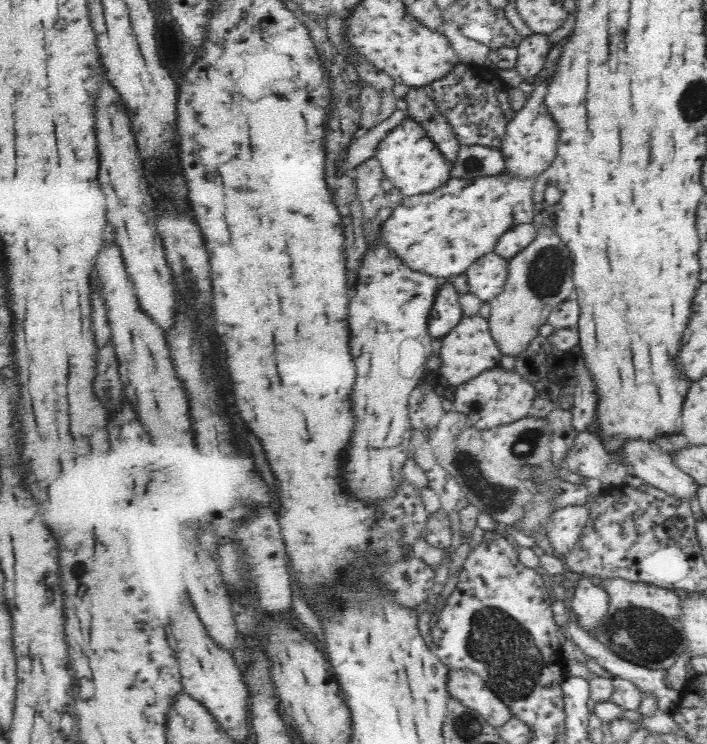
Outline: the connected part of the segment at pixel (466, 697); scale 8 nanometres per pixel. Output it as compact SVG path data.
M449 669L445 676L445 685L450 697L459 700L467 709L480 713L495 727L513 718L511 712L487 687L484 679L470 669Z

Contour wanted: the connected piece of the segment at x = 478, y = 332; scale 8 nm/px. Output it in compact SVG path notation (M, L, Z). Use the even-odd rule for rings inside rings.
M485 313L472 314L470 317L464 316L460 323L440 340L440 347L438 355L442 365L437 372L446 378L452 388L482 374L484 370L494 368L494 364L505 361L504 354L500 352L500 348L490 334Z

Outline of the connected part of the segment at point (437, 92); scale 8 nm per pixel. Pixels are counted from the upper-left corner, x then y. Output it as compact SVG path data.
M471 55L457 61L444 76L430 80L424 91L452 125L459 144L478 145L501 150L507 124L516 110L510 105L509 87L494 70L494 62Z

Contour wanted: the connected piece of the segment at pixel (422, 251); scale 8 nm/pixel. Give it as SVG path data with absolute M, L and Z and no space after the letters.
M504 173L486 180L451 178L434 192L386 201L379 217L379 240L403 268L457 281L477 258L493 252L497 238L504 232L520 222L533 223L532 196L532 188L522 186L520 180L516 182Z

